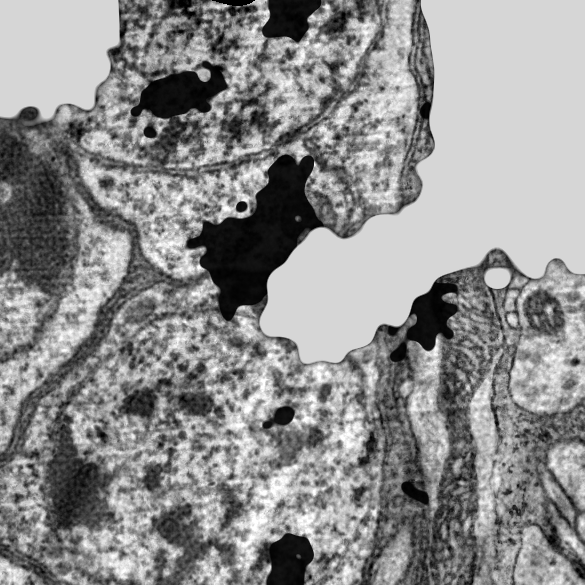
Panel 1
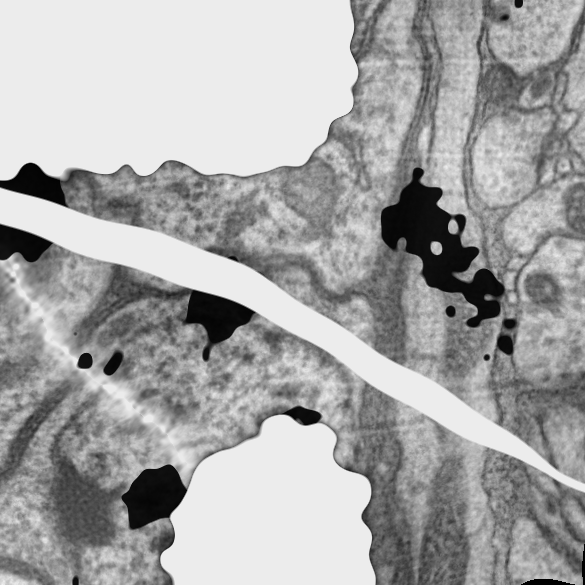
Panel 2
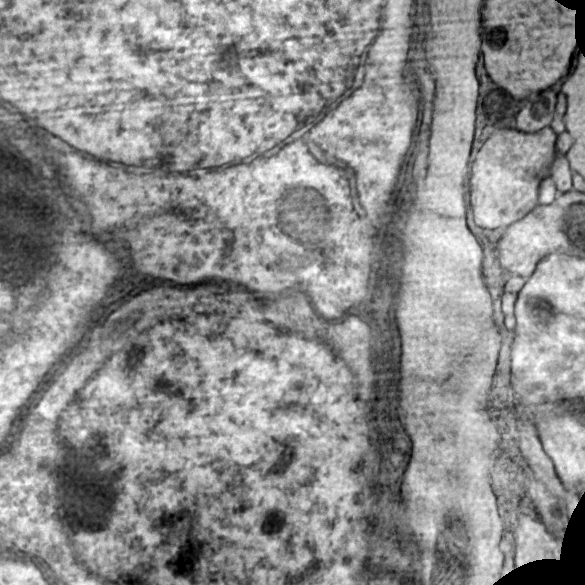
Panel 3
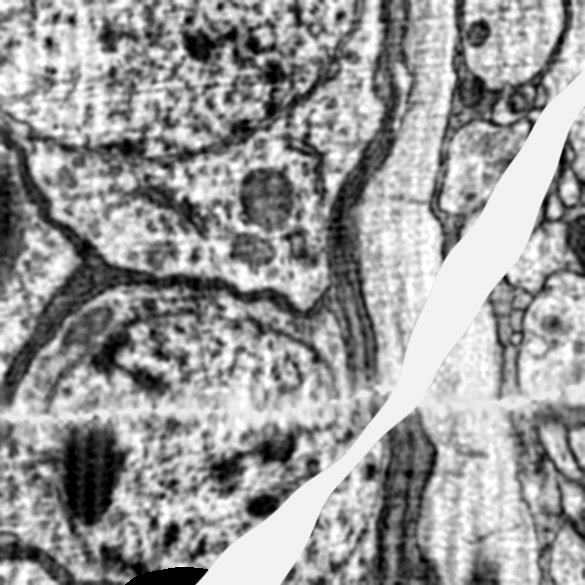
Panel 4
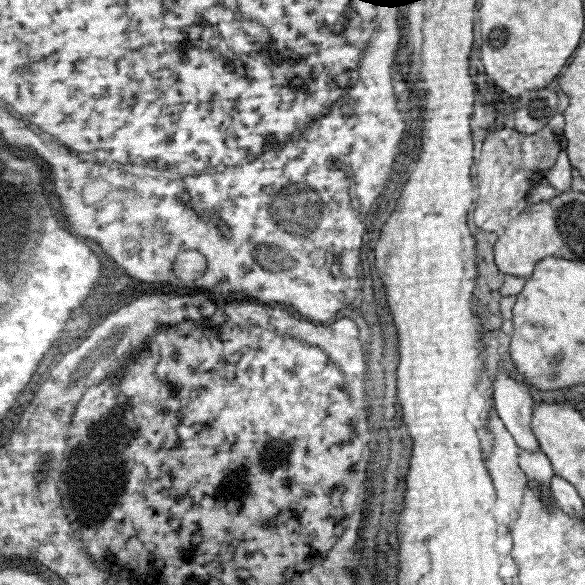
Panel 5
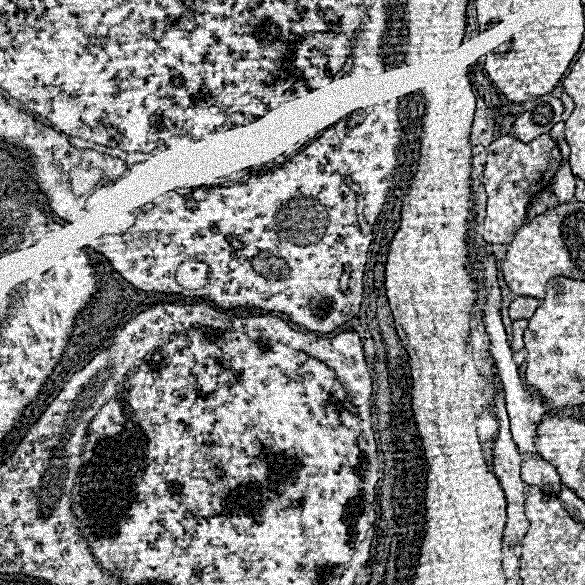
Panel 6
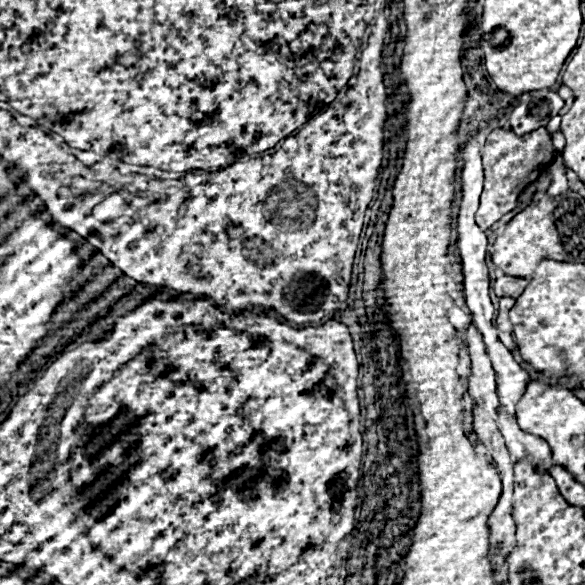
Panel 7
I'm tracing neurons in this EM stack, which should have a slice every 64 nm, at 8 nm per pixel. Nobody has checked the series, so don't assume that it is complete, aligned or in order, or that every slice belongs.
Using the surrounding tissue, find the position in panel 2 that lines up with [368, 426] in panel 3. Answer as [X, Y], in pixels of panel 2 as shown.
[355, 434]

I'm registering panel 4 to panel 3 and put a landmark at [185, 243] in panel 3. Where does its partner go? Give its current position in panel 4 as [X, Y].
[157, 232]

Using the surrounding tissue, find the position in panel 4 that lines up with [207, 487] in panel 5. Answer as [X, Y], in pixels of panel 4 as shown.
[197, 471]

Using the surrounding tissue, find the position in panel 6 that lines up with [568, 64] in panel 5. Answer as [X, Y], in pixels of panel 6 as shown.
[571, 69]

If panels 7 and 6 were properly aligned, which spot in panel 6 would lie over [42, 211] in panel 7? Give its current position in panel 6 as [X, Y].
[37, 202]

